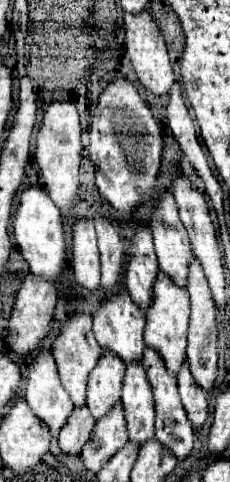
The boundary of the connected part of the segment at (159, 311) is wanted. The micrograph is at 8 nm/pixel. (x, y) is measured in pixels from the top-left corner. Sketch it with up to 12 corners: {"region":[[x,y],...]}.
{"region":[[157,272],[145,344],[177,376],[187,342],[189,294]]}

